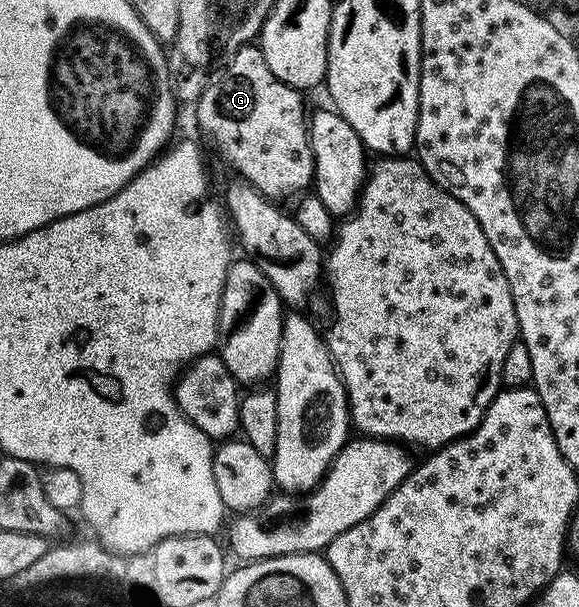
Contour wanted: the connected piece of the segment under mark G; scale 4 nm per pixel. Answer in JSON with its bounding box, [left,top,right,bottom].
[197,44,313,200]

